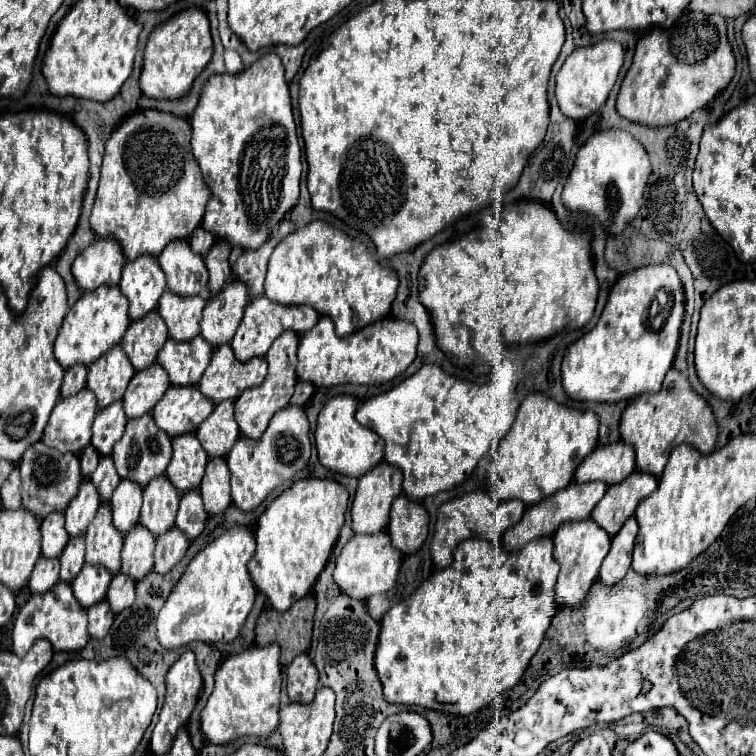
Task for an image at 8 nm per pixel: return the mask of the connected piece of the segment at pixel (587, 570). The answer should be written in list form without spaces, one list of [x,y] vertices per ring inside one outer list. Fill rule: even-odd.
[[[585,519],[585,521],[577,521],[577,523],[563,523],[555,531],[553,543],[555,543],[553,557],[561,565],[561,571],[559,571],[559,577],[555,583],[555,601],[561,607],[579,607],[583,603],[589,587],[593,585],[593,581],[599,575],[599,567],[601,567],[605,555],[609,553],[611,537],[593,519]]]

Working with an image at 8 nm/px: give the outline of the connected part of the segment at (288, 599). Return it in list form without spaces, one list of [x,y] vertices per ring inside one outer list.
[[[301,479],[263,511],[255,529],[257,551],[247,567],[255,587],[267,595],[273,609],[287,611],[293,603],[311,593],[339,537],[347,503],[349,493],[337,481]]]

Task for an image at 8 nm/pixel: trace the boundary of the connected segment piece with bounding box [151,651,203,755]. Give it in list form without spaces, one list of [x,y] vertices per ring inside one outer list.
[[[185,651],[175,663],[173,667],[167,671],[167,693],[165,693],[165,701],[163,701],[163,707],[161,707],[161,713],[159,713],[159,719],[155,723],[155,729],[153,729],[153,737],[151,737],[151,751],[157,753],[157,755],[165,755],[177,735],[177,731],[187,723],[195,703],[197,703],[197,695],[201,691],[201,673],[197,669],[197,663],[195,663],[195,655],[191,651]]]

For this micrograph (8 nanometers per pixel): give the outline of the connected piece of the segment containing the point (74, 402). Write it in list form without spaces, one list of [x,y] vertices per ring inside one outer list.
[[[81,389],[77,395],[59,399],[43,433],[43,443],[57,451],[79,453],[91,443],[91,425],[97,415],[93,391]]]

